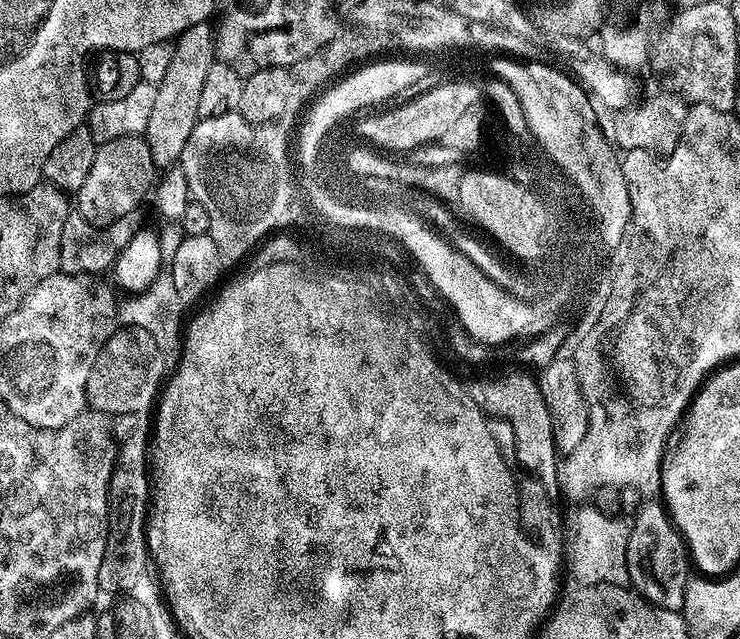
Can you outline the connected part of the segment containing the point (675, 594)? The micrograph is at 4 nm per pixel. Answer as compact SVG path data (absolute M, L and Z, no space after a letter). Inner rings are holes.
M641 503L639 512L630 524L626 562L631 587L649 604L671 612L683 609L686 586L690 579L690 553L684 537L677 532L663 503Z

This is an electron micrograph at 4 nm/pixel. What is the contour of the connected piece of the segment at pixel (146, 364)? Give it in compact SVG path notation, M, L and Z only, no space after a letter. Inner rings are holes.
M131 326L117 327L116 333L102 346L90 370L87 407L108 418L132 416L135 412L146 411L148 407L151 409L166 376L164 360L165 353L160 351L146 330Z

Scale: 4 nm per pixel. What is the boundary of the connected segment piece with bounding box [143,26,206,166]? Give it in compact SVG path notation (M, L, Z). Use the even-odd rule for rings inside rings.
M197 26L181 32L174 44L174 51L166 68L166 76L156 85L154 110L150 113L150 122L146 126L143 137L150 146L152 161L157 166L175 165L179 161L182 150L186 146L186 138L194 130L198 114L198 94L202 94L202 82L206 71L204 60L204 44L200 39L205 29Z

